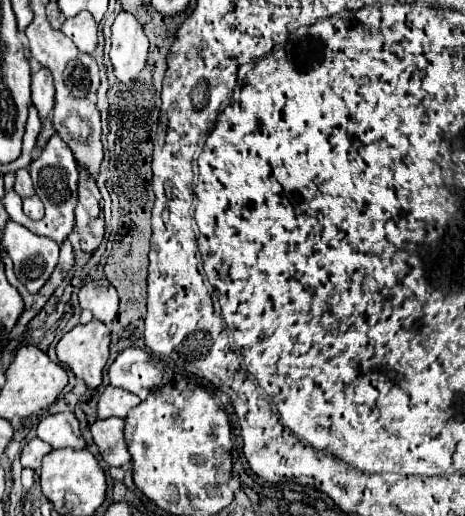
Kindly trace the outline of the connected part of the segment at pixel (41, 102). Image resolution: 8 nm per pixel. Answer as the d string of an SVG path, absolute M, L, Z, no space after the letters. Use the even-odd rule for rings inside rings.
M37 71L33 73L33 83L31 83L31 101L41 117L41 121L45 117L49 117L53 105L55 105L55 87L53 87L53 79L49 71Z

